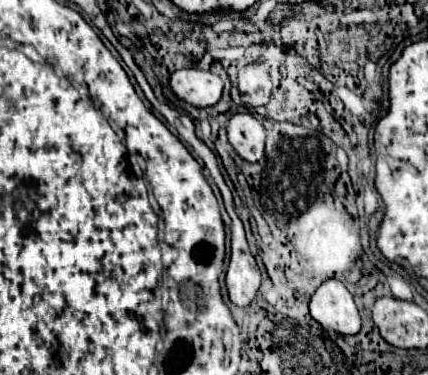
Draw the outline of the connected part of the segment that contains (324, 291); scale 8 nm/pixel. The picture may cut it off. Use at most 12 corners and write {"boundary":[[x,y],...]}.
{"boundary":[[337,279],[313,293],[311,317],[327,331],[355,335],[361,317]]}

